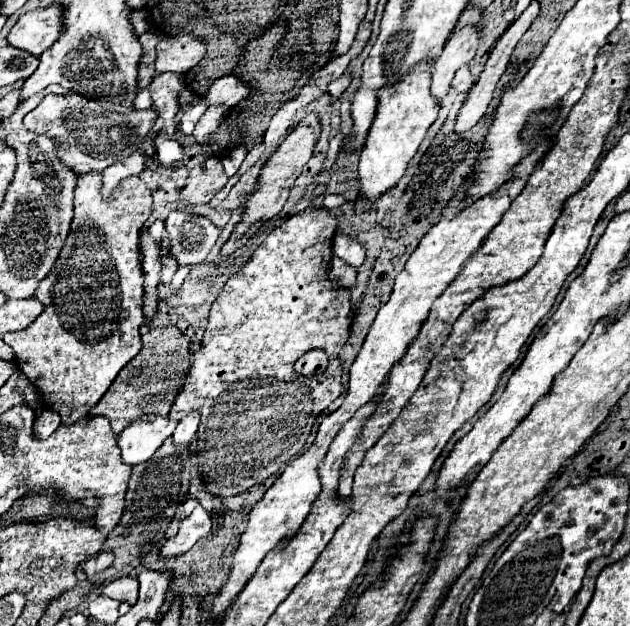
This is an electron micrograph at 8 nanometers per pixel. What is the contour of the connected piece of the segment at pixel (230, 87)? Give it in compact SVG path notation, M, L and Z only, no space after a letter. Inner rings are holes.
M228 75L216 79L210 85L208 93L198 101L204 101L206 105L238 105L242 99L248 97L250 97L250 87L246 85L246 81L242 81L236 75Z

